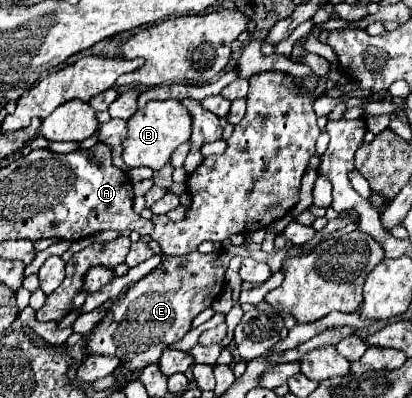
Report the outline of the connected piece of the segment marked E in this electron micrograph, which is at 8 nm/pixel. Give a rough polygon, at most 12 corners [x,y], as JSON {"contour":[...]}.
{"contour":[[229,253],[161,257],[87,353],[157,363],[225,289]]}

